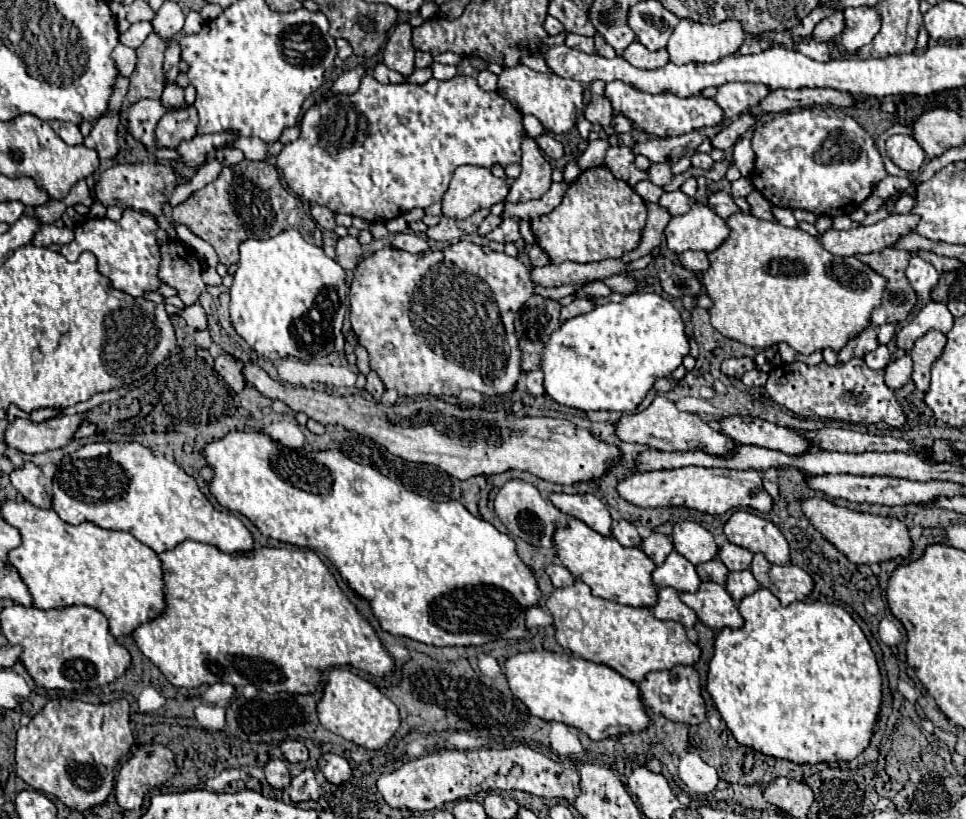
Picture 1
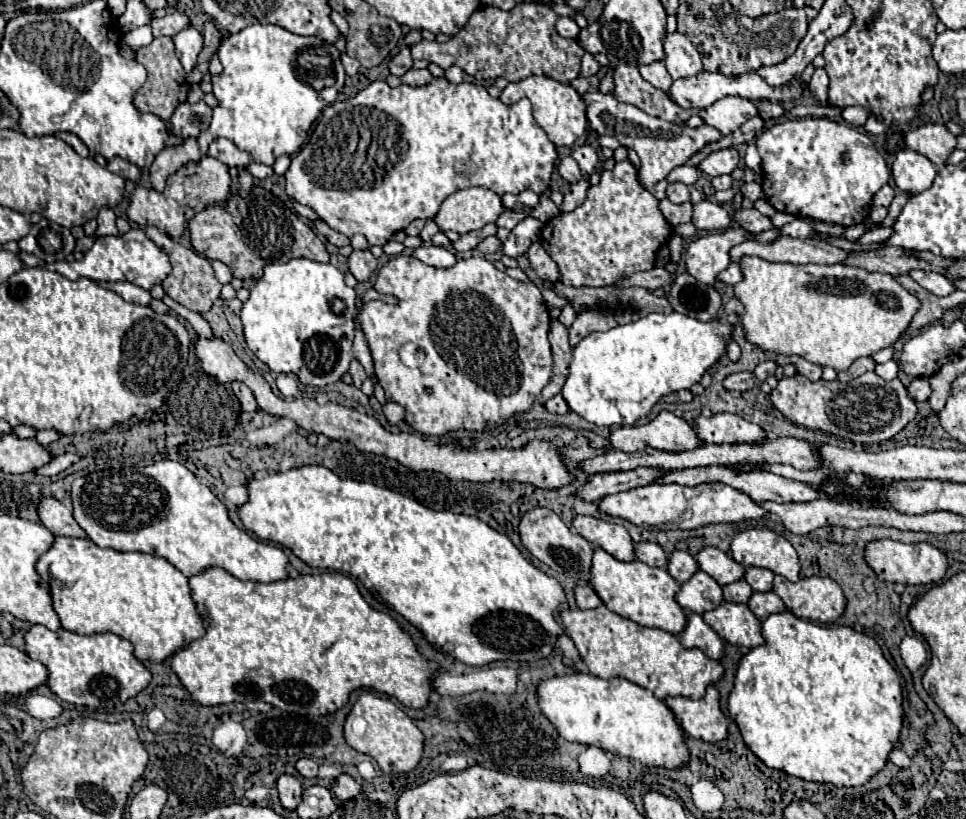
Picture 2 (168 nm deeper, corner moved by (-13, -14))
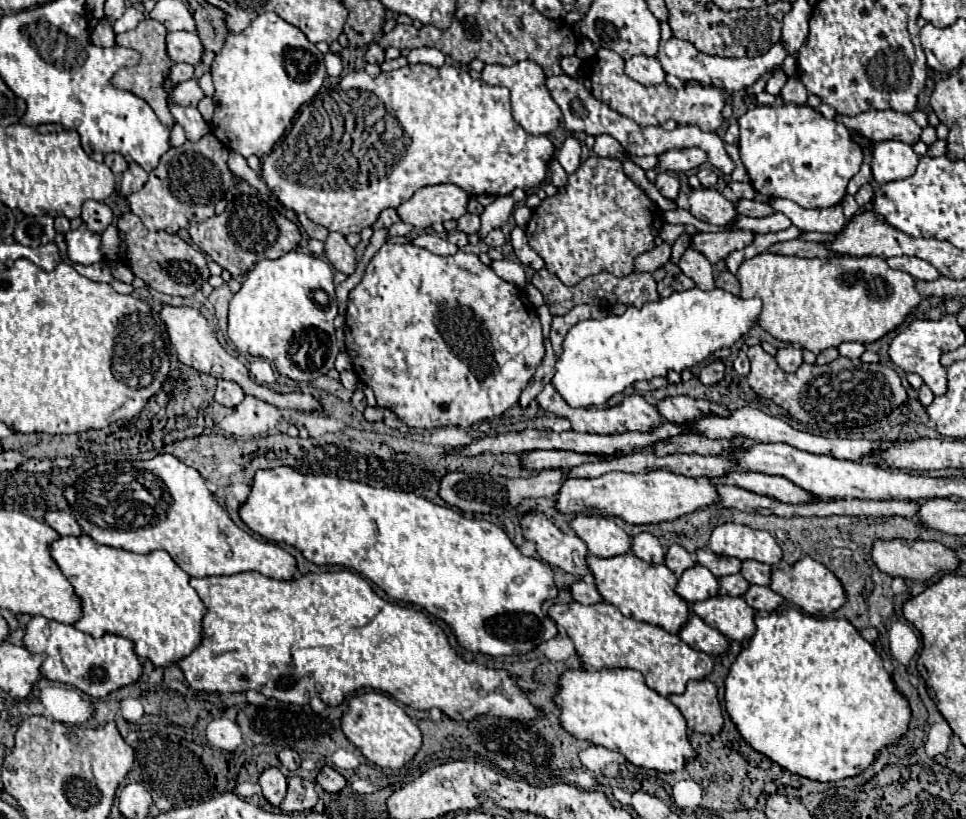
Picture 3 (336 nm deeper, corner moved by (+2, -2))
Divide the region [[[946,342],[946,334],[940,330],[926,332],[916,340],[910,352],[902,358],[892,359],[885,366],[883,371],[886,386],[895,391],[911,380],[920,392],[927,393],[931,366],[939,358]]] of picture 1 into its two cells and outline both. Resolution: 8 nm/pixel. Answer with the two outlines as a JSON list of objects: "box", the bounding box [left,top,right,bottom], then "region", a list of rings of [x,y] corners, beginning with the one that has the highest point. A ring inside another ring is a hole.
[{"box":[908,330,946,392],"region":[[[929,330],[916,340],[908,352],[913,361],[911,381],[920,392],[928,392],[931,366],[939,358],[946,342],[946,334],[940,330]]]},{"box":[884,353,913,391],"region":[[[909,353],[902,358],[892,359],[892,361],[885,366],[884,381],[890,390],[895,391],[912,379],[913,361]]]}]

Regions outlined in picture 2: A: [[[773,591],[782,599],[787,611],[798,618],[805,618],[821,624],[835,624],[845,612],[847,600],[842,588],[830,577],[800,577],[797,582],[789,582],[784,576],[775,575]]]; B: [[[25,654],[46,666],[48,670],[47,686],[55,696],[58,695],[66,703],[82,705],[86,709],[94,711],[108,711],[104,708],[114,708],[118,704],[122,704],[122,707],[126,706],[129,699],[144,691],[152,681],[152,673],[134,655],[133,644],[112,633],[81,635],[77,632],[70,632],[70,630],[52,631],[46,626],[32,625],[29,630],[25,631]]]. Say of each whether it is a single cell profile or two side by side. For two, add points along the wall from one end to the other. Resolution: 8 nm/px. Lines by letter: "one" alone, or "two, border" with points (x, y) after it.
A: one
B: one

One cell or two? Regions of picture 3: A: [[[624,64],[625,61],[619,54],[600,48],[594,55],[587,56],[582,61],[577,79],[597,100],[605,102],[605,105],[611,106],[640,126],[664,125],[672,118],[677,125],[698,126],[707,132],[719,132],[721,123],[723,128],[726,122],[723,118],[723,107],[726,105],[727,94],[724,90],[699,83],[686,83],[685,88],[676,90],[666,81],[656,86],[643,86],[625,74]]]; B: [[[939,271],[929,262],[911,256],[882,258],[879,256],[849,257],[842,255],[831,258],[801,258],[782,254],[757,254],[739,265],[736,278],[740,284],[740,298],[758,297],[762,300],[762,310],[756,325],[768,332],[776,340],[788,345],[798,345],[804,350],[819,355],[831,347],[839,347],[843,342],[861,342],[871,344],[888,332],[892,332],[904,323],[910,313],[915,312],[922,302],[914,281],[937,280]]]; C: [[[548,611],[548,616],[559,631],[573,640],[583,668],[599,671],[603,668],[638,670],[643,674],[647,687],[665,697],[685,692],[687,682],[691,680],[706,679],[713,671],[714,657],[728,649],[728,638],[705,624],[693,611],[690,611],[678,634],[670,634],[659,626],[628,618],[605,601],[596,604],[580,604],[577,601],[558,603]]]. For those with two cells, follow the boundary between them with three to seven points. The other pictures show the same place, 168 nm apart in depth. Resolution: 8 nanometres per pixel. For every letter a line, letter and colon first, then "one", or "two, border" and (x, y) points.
A: one
B: two, border (886, 259), (885, 261), (891, 267), (904, 271), (914, 280)
C: two, border (678, 634), (683, 641), (694, 649), (709, 653), (713, 657)

